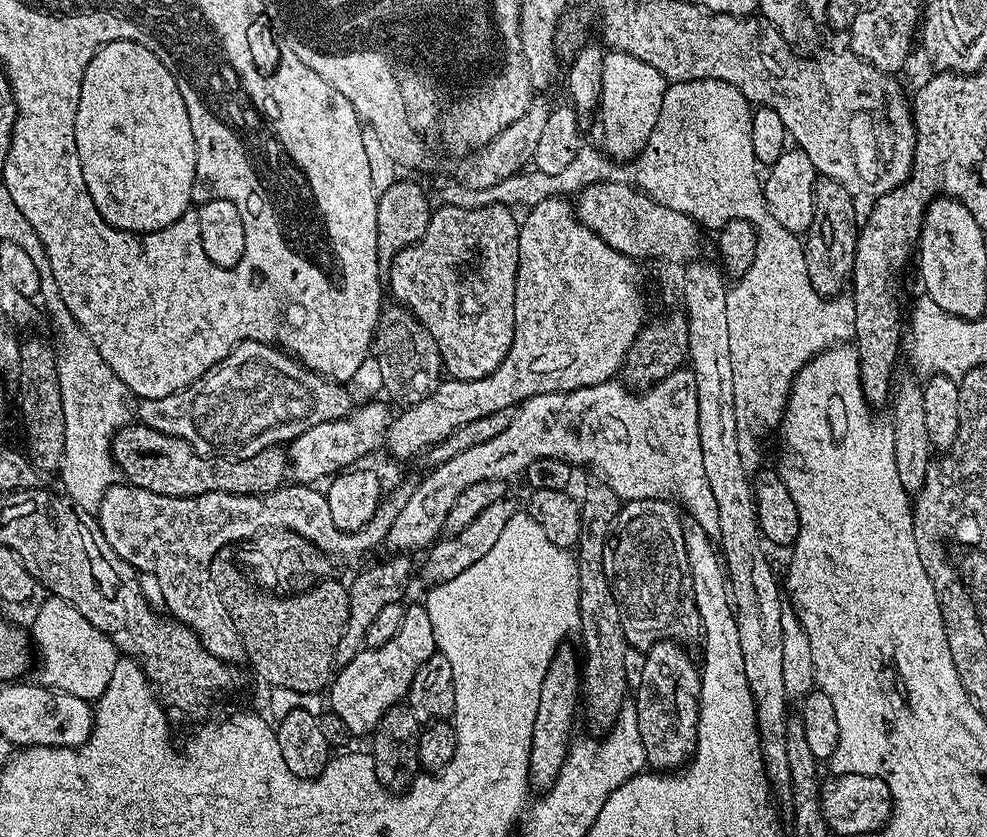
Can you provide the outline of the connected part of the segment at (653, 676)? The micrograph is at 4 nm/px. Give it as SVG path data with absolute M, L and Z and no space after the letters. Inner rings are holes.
M659 640L654 642L654 646L650 646L643 653L644 665L640 668L640 681L634 684L634 707L636 709L636 717L638 718L638 734L642 734L642 746L646 749L646 758L648 759L647 767L652 770L680 770L687 765L690 757L696 749L696 727L698 726L698 714L700 713L700 670L697 661L692 661L692 656L688 653L689 649L681 644L679 640Z

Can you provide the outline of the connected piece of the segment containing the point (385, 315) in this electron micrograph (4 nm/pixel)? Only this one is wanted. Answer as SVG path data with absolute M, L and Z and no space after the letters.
M392 302L380 311L374 337L374 358L378 362L383 382L383 393L399 409L417 405L436 392L442 382L443 364L437 340L411 311Z

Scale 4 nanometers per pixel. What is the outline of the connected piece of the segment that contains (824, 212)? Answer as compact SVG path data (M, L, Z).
M827 178L817 179L812 189L814 222L808 228L806 239L803 241L804 257L814 290L822 297L831 298L841 295L849 287L852 279L858 235L857 201L852 193L847 192L838 182Z

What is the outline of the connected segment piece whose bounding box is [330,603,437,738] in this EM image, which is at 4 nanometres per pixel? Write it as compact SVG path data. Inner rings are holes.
M423 603L408 604L404 609L402 626L390 642L377 648L365 647L350 663L335 673L330 684L331 711L346 722L351 735L367 737L375 732L382 714L388 708L401 703L407 697L408 688L414 682L414 674L420 664L436 653L434 626L430 626L430 614Z

